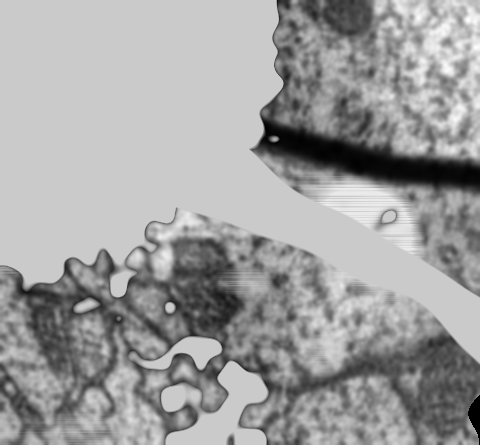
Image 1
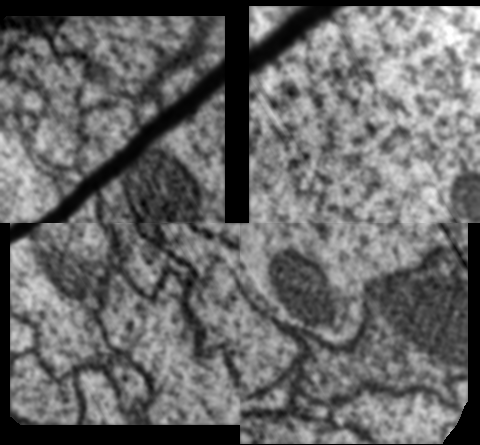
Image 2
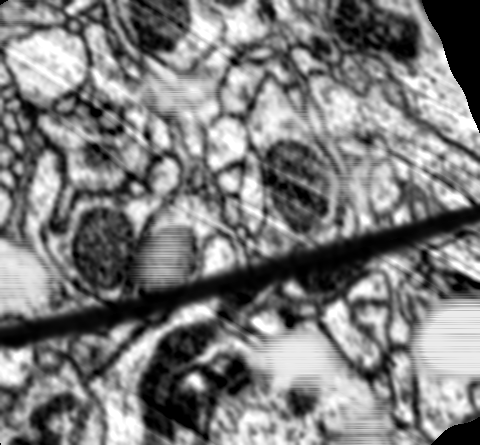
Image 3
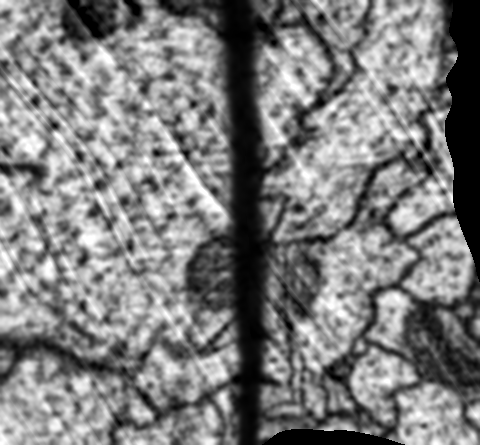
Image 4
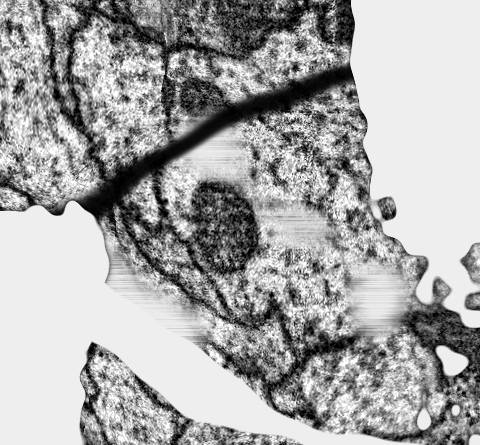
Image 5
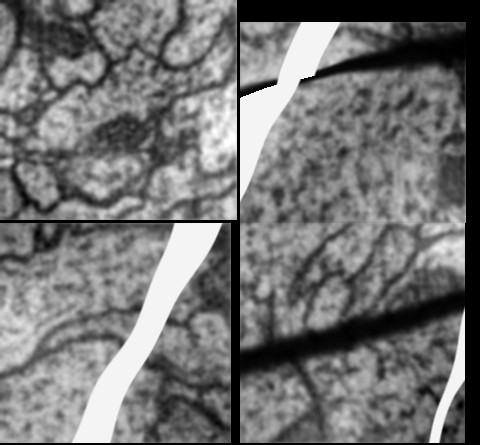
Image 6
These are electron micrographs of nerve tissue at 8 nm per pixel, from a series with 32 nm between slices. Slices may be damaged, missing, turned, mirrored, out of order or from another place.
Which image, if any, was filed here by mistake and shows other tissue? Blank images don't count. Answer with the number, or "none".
3

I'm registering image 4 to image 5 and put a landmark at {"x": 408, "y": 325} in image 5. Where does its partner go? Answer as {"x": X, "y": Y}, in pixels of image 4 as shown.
{"x": 21, "y": 346}

